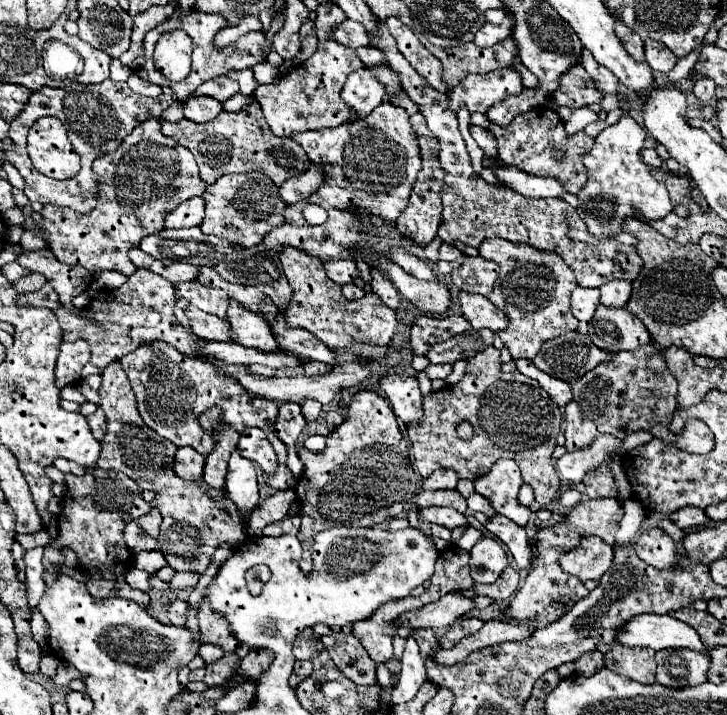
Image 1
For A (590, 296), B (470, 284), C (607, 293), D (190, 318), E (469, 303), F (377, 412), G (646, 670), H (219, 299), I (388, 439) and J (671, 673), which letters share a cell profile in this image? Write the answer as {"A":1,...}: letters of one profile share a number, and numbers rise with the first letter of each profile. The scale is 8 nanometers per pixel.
{"A":1,"B":2,"C":3,"D":4,"E":5,"F":6,"G":7,"H":8,"I":6,"J":9}

